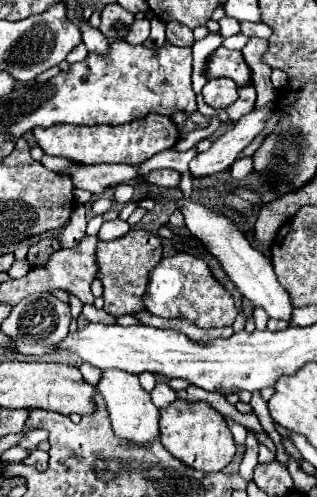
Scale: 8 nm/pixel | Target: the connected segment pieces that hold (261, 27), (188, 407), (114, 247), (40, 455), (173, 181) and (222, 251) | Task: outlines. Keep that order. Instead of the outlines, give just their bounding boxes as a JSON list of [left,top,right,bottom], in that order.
[[240,22,273,39],[161,400,235,472],[97,230,161,314],[23,450,49,472],[145,170,181,188],[179,202,293,324]]

